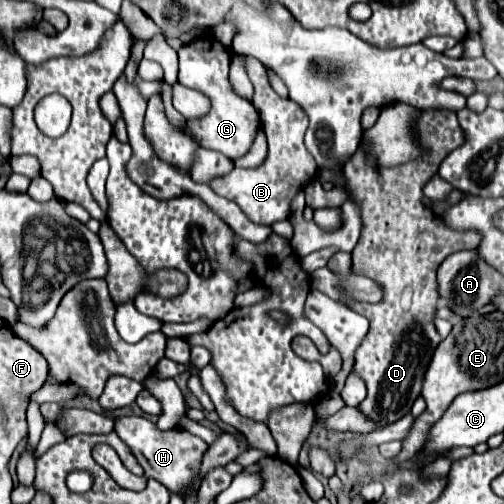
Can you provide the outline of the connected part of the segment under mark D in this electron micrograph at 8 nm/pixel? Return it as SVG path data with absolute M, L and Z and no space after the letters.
M425 110L423 116L417 120L417 136L421 146L425 148L425 154L413 162L395 166L395 168L383 168L377 170L367 164L361 148L349 158L349 162L343 166L345 182L349 188L349 194L357 208L361 208L361 238L353 250L353 272L363 274L371 280L375 280L383 288L383 298L377 304L365 304L365 302L353 302L351 308L359 314L363 314L369 320L369 332L365 336L365 342L357 346L355 352L355 364L351 372L357 372L367 386L367 398L359 404L359 410L369 416L375 422L381 422L383 426L397 422L401 416L409 414L415 398L421 394L423 376L427 370L427 364L433 356L433 350L441 342L433 318L435 318L435 304L439 300L437 292L437 278L435 272L439 264L457 250L473 250L477 248L481 236L477 232L457 232L451 230L435 218L429 208L421 204L423 198L423 186L429 182L433 172L437 172L439 164L443 162L445 154L449 154L453 148L463 144L463 130L457 122L455 112L449 110Z

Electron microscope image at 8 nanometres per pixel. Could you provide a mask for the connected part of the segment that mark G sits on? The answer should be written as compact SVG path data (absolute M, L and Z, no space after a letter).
M199 38L179 50L179 84L197 88L199 92L211 98L211 110L201 120L189 120L187 126L193 132L195 140L209 150L217 150L231 160L241 158L249 144L253 144L259 128L261 118L255 106L243 98L239 98L229 86L229 64L231 52L215 38Z

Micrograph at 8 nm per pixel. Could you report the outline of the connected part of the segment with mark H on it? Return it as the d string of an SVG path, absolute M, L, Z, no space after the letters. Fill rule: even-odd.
M117 416L115 432L129 446L129 450L133 452L133 456L145 470L147 478L159 480L169 492L175 492L175 494L189 492L189 486L199 472L201 458L207 448L207 444L199 436L193 436L185 430L159 432L153 422L149 422L147 418L141 418L141 416Z

